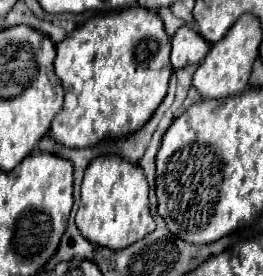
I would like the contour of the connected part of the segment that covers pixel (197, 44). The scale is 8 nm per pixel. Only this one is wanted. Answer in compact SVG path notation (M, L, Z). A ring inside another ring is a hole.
M182 26L180 30L176 30L172 38L170 62L176 70L188 64L200 64L208 54L208 50L210 50L210 44L194 28Z

